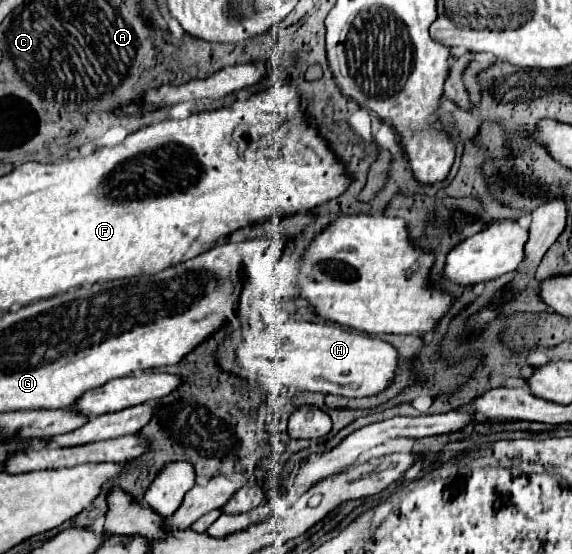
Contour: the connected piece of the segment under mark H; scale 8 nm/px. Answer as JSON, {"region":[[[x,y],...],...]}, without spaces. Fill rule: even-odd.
{"region":[[[289,320],[283,324],[271,322],[251,322],[249,328],[243,330],[243,340],[237,348],[237,362],[245,368],[245,372],[263,380],[265,386],[287,386],[293,390],[311,390],[323,394],[335,394],[345,398],[367,398],[389,388],[399,372],[399,354],[395,346],[385,342],[379,336],[371,336],[365,332],[357,332],[353,328],[319,324],[319,322],[297,322]]]}

